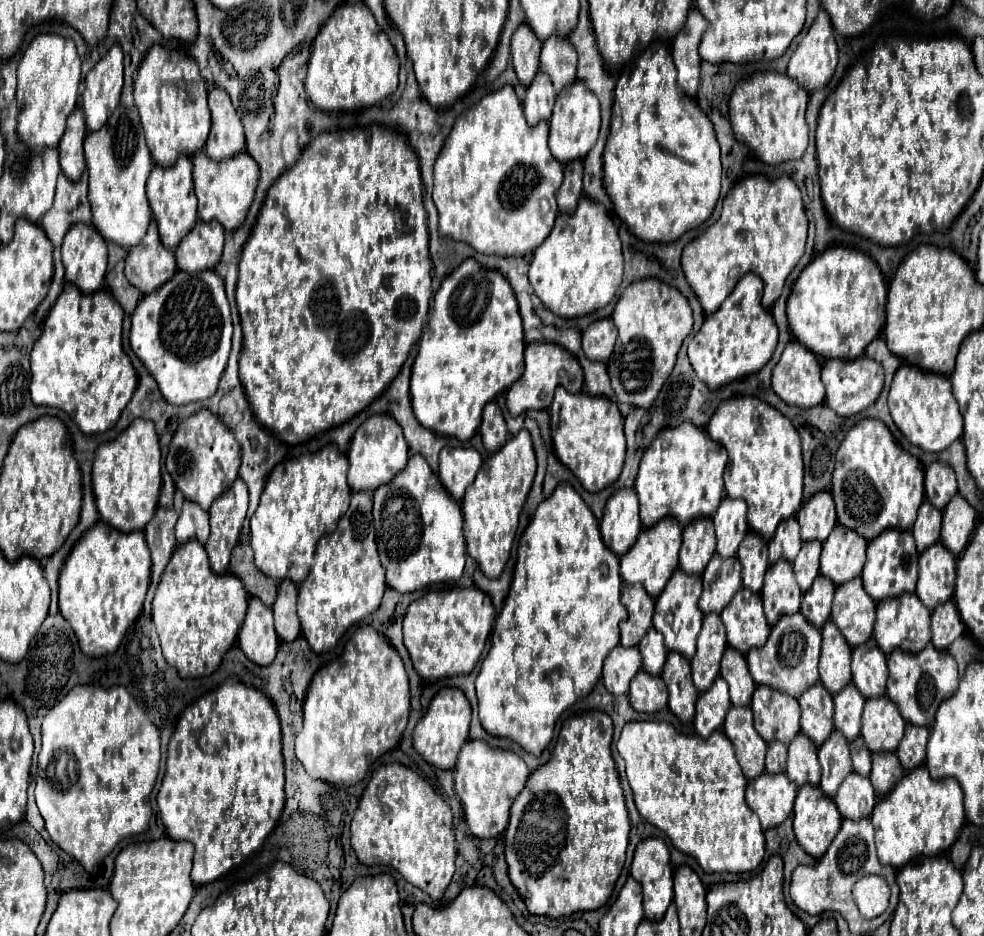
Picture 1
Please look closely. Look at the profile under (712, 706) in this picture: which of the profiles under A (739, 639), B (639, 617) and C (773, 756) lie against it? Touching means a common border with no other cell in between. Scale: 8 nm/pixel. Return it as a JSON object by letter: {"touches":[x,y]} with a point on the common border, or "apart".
{"A":"apart","B":"apart","C":"apart"}

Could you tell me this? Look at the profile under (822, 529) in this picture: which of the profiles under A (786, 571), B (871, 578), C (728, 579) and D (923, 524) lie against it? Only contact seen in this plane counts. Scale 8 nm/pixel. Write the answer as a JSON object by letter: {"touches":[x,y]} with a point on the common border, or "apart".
{"A":"apart","B":"apart","C":"apart","D":"apart"}

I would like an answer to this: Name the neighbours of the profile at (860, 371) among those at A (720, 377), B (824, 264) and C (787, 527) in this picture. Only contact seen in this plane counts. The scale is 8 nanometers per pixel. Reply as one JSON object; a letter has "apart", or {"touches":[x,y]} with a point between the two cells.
{"A":"apart","B":{"touches":[844,359]},"C":"apart"}

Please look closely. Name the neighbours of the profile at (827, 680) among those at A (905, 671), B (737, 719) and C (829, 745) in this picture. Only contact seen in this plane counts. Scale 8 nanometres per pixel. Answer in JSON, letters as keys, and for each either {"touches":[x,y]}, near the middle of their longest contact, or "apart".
{"A":"apart","B":"apart","C":"apart"}

